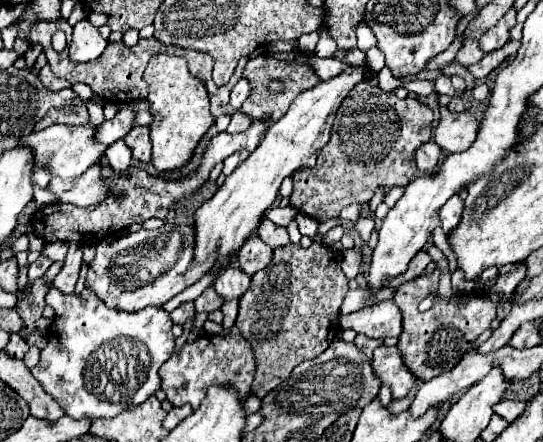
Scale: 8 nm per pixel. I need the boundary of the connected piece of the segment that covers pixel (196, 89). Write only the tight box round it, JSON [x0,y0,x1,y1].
[144,54,214,172]

